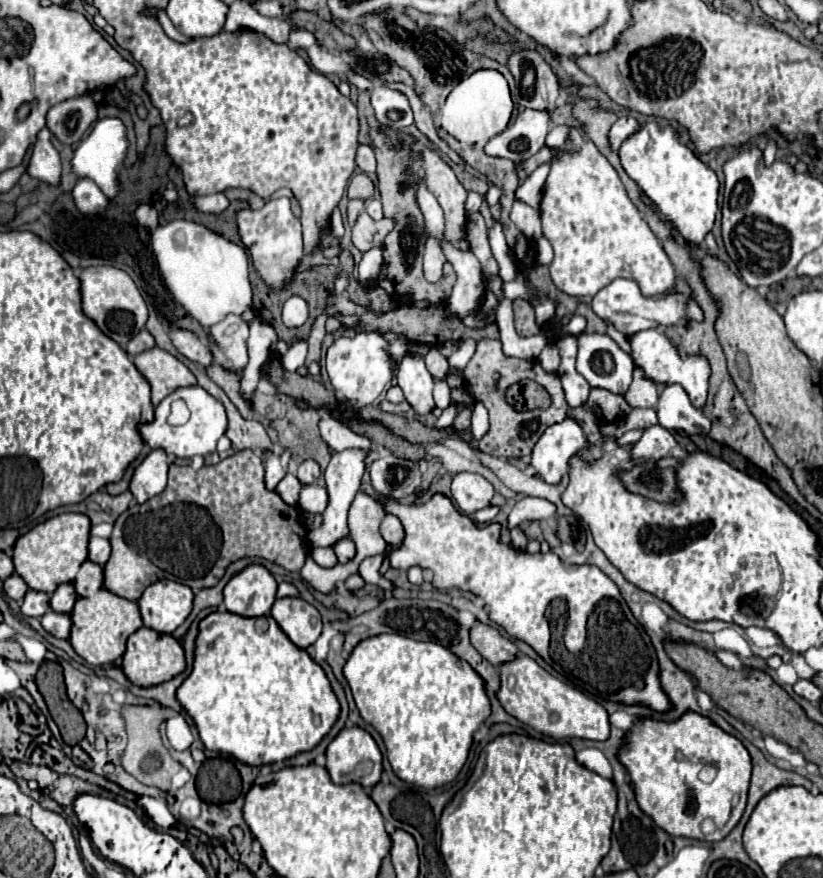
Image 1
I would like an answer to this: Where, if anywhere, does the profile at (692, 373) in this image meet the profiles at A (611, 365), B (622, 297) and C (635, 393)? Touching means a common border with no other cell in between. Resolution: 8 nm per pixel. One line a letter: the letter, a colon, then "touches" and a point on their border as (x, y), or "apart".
A: touches (632, 360)
B: touches (646, 329)
C: touches (646, 377)

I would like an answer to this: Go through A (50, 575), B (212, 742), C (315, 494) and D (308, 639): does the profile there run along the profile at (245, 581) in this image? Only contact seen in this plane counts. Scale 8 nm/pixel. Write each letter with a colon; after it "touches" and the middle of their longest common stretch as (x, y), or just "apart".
A: apart
B: touches (243, 616)
C: apart
D: touches (271, 606)

